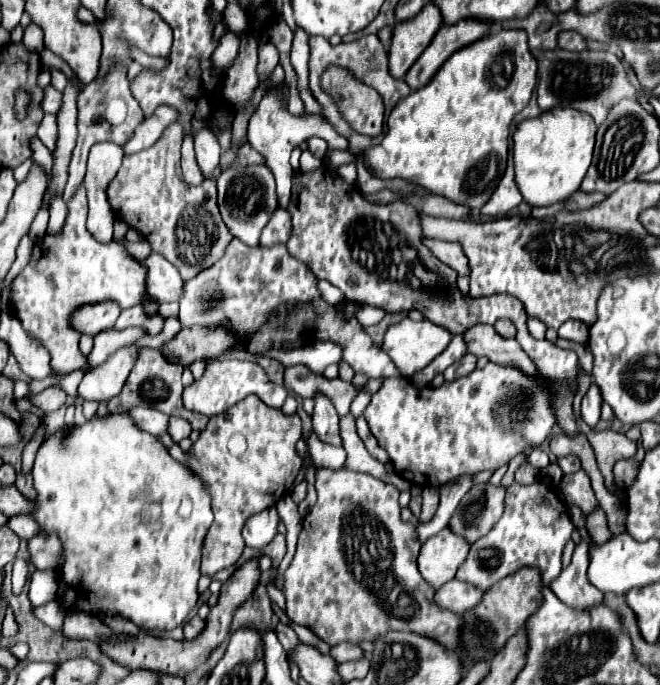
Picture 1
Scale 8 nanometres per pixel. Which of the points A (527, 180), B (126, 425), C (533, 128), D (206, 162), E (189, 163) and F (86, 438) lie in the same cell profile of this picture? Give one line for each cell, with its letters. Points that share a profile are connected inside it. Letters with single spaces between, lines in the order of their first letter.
A C
B F
D
E

